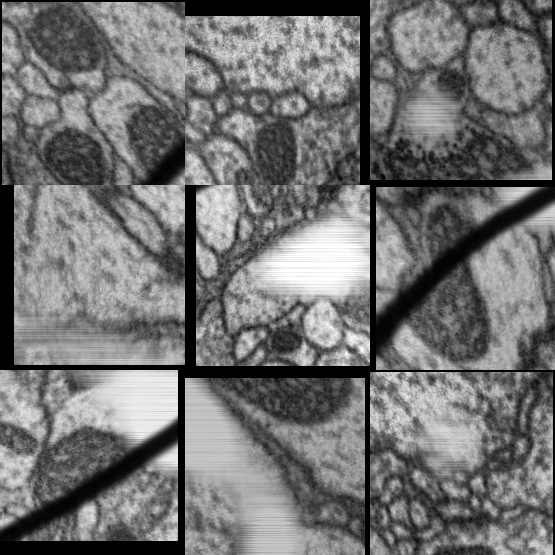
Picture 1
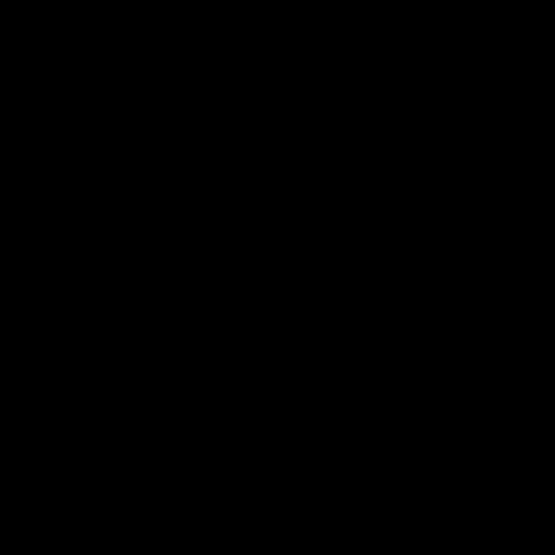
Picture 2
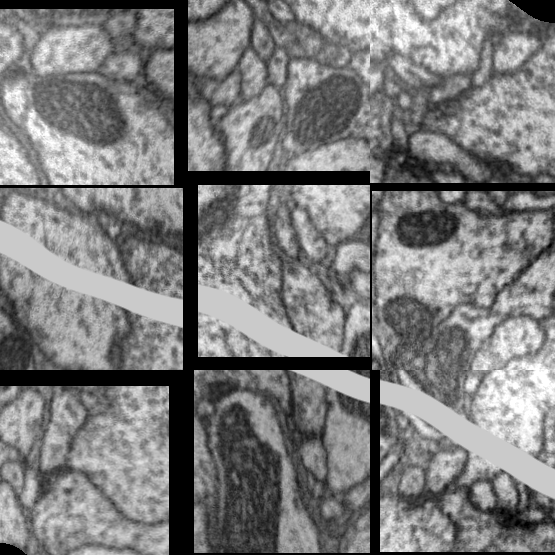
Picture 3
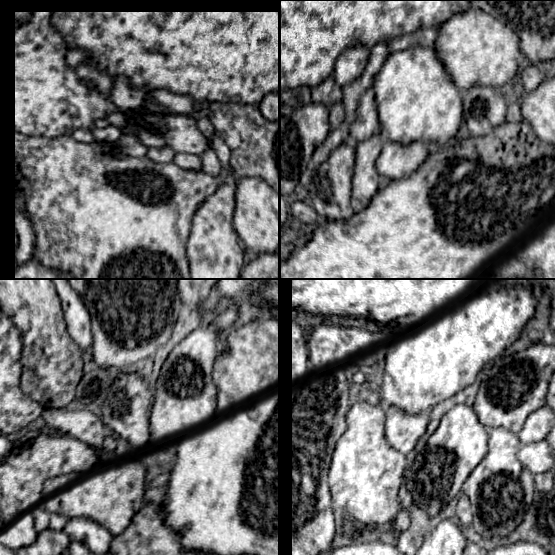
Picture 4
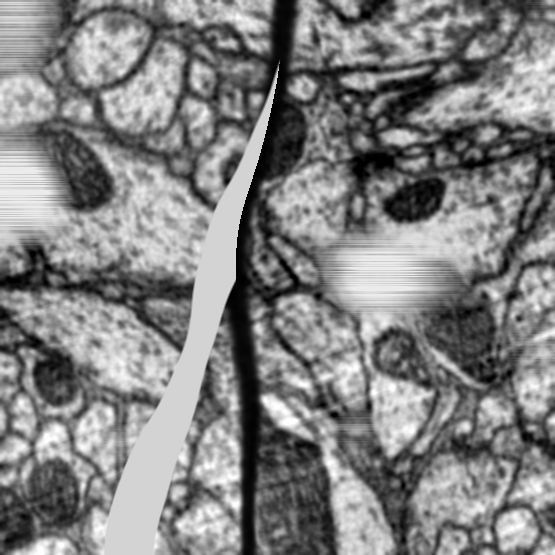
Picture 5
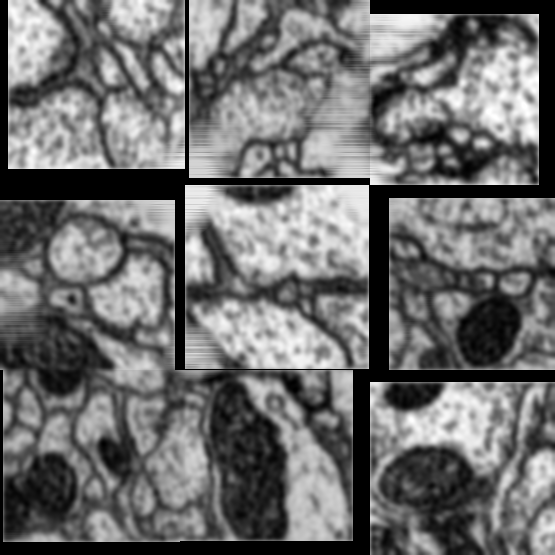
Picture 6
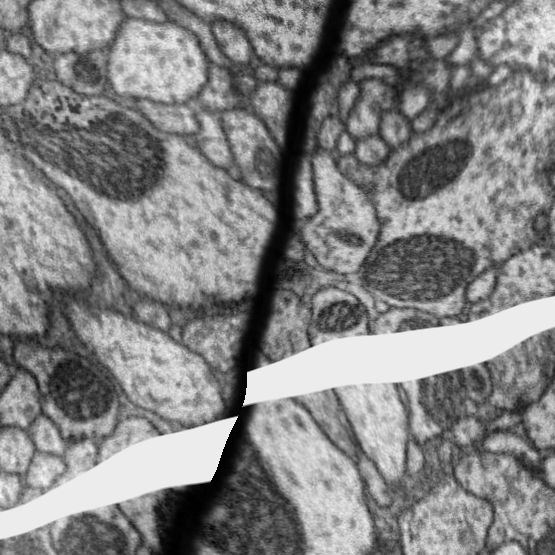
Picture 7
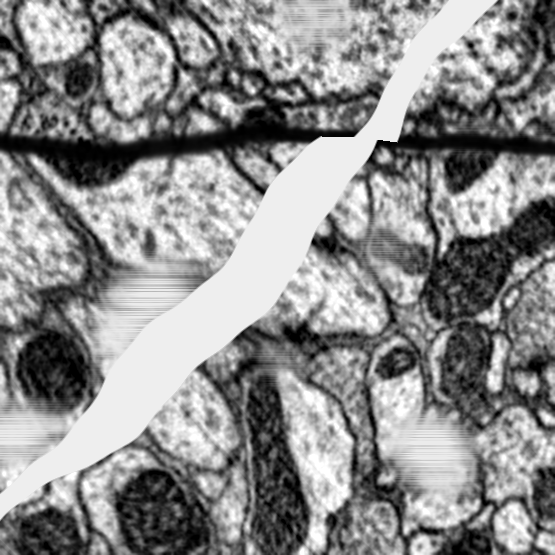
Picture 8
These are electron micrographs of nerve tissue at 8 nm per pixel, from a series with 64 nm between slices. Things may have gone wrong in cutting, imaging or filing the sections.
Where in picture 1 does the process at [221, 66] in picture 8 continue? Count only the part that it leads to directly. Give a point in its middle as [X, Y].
[223, 104]

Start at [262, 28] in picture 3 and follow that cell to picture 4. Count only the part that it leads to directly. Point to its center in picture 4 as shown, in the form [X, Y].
[363, 123]

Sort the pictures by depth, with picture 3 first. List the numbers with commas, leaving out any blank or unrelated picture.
3, 5, 6, 4, 7, 1, 8

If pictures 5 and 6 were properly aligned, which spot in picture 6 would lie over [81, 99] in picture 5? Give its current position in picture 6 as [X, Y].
[68, 292]

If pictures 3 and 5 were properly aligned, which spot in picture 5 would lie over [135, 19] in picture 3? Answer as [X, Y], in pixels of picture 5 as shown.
[72, 64]

